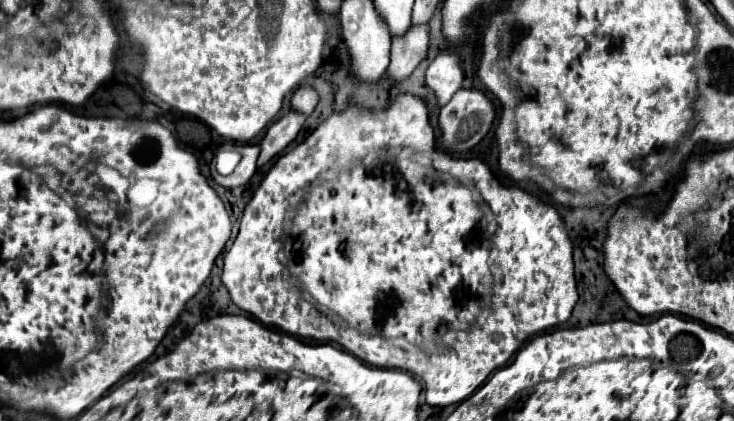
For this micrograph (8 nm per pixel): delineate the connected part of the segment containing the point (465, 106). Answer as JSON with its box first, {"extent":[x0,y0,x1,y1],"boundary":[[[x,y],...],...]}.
{"extent":[440,89,496,153],"boundary":[[[458,89],[448,105],[440,109],[440,129],[442,129],[442,145],[450,153],[468,151],[476,143],[480,143],[496,119],[496,107],[492,99],[482,89]]]}

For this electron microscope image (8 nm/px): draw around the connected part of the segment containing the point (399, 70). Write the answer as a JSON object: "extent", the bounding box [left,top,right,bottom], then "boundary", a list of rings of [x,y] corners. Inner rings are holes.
{"extent":[388,23,430,81],"boundary":[[[428,23],[412,25],[404,35],[392,41],[392,61],[388,67],[388,75],[394,81],[406,79],[416,65],[426,57],[428,41],[430,41]]]}

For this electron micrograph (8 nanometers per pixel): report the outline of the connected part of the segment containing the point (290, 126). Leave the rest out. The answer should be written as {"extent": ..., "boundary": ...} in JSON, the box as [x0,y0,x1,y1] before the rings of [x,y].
{"extent":[258,111,306,167],"boundary":[[[290,111],[286,113],[282,119],[278,119],[276,123],[272,123],[272,127],[268,127],[264,139],[262,139],[262,151],[258,157],[258,167],[262,167],[264,163],[268,163],[274,155],[278,155],[290,141],[296,139],[296,135],[300,133],[302,125],[306,121],[306,115],[300,111]]]}

